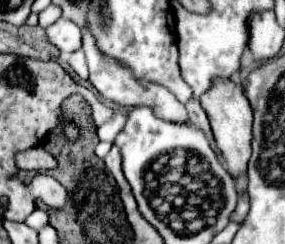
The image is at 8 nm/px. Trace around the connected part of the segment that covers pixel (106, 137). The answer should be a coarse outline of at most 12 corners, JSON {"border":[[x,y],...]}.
{"border":[[127,114],[114,115],[98,127],[98,137],[112,143],[124,127]]}

